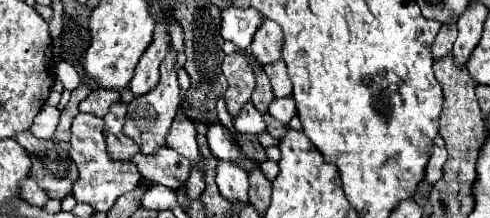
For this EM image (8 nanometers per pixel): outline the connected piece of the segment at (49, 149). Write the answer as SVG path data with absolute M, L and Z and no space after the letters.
M30 130L16 134L16 142L30 154L30 178L38 182L48 198L62 200L78 180L76 164L58 144L34 138Z

